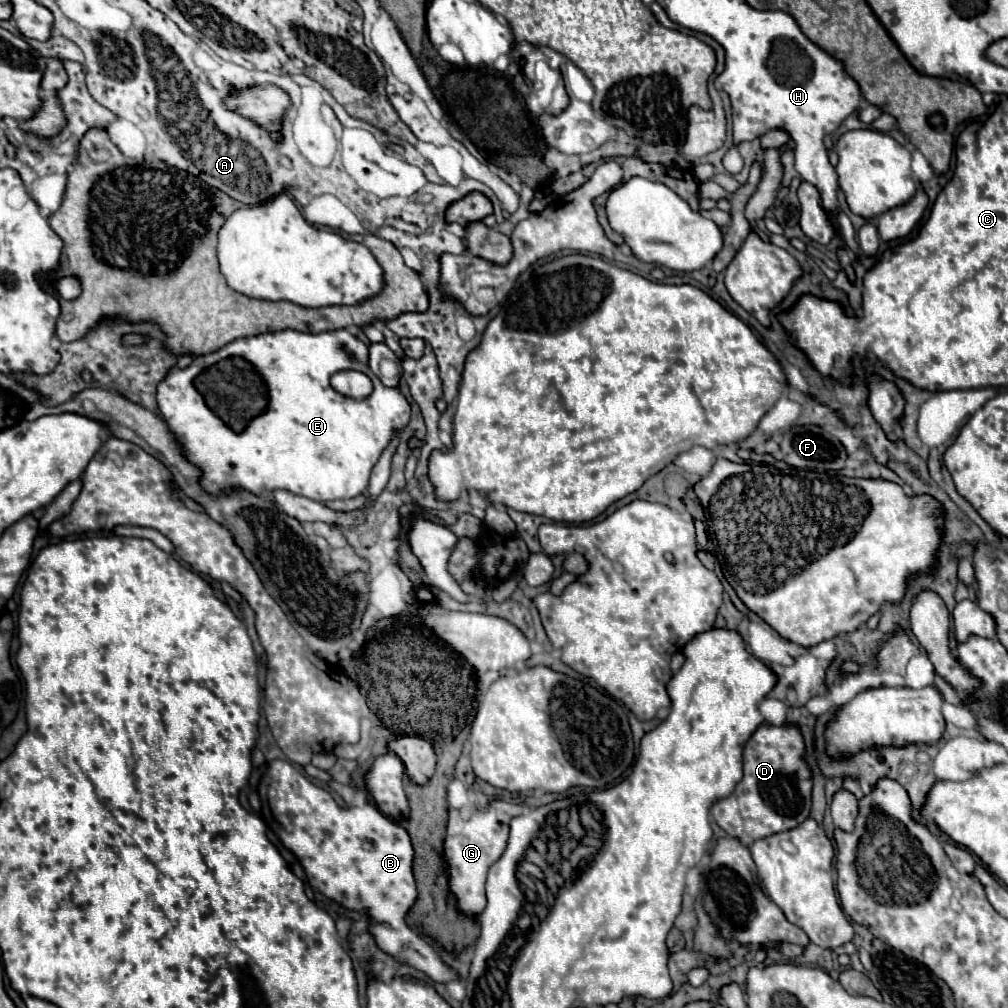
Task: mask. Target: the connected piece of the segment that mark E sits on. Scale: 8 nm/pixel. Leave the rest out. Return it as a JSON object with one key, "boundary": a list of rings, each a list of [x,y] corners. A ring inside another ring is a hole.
{"boundary":[[[281,331],[281,333],[265,333],[255,337],[235,339],[217,353],[199,355],[187,369],[173,369],[157,387],[157,401],[163,419],[167,421],[169,429],[185,441],[185,449],[189,449],[189,457],[205,469],[205,489],[221,489],[221,485],[245,485],[251,493],[259,491],[273,491],[285,489],[295,495],[313,499],[313,501],[333,501],[345,497],[357,497],[365,493],[369,485],[369,475],[377,459],[381,457],[381,449],[389,443],[389,433],[393,429],[403,429],[409,423],[409,403],[401,395],[399,389],[389,389],[381,385],[375,373],[369,373],[369,365],[365,365],[369,349],[363,341],[353,337],[349,331],[331,331],[331,333],[295,333],[295,331]],[[239,355],[247,361],[253,361],[255,369],[265,377],[269,385],[269,409],[255,417],[241,433],[231,431],[203,401],[199,391],[193,385],[193,379],[199,371],[215,365],[217,361]],[[337,371],[361,371],[373,381],[373,393],[365,399],[351,399],[337,393],[329,385],[329,377]]]}

